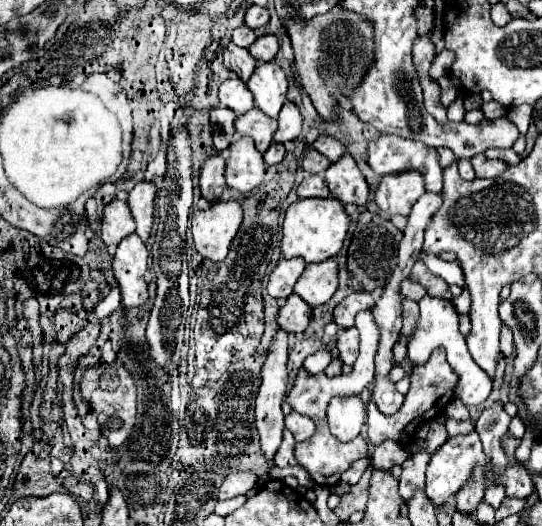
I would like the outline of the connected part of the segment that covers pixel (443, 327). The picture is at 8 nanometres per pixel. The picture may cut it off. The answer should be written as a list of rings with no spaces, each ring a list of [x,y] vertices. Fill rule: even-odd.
[[[424,295],[424,297],[418,301],[418,305],[420,305],[420,319],[418,319],[418,329],[416,329],[416,333],[414,333],[412,341],[408,343],[408,359],[410,359],[414,365],[421,365],[427,362],[432,354],[432,349],[444,347],[446,353],[448,353],[448,363],[450,363],[450,367],[454,369],[454,373],[458,375],[454,393],[460,397],[460,401],[462,401],[466,407],[484,403],[484,401],[488,399],[490,391],[492,391],[492,379],[490,379],[484,371],[480,371],[480,367],[476,367],[474,359],[470,357],[468,347],[466,347],[466,341],[464,341],[464,335],[458,331],[458,313],[456,313],[452,301]]]

